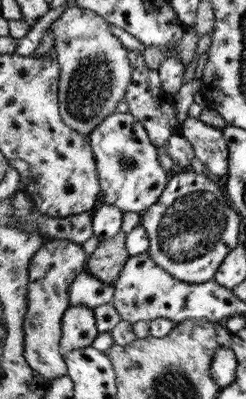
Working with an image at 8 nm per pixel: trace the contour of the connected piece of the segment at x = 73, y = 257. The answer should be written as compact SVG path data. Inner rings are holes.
M47 239L31 256L27 266L27 303L22 327L22 354L27 366L49 382L66 376L63 352L58 344L60 321L63 312L68 308L66 289L73 278L83 271L85 261L86 256L81 245L66 239Z

